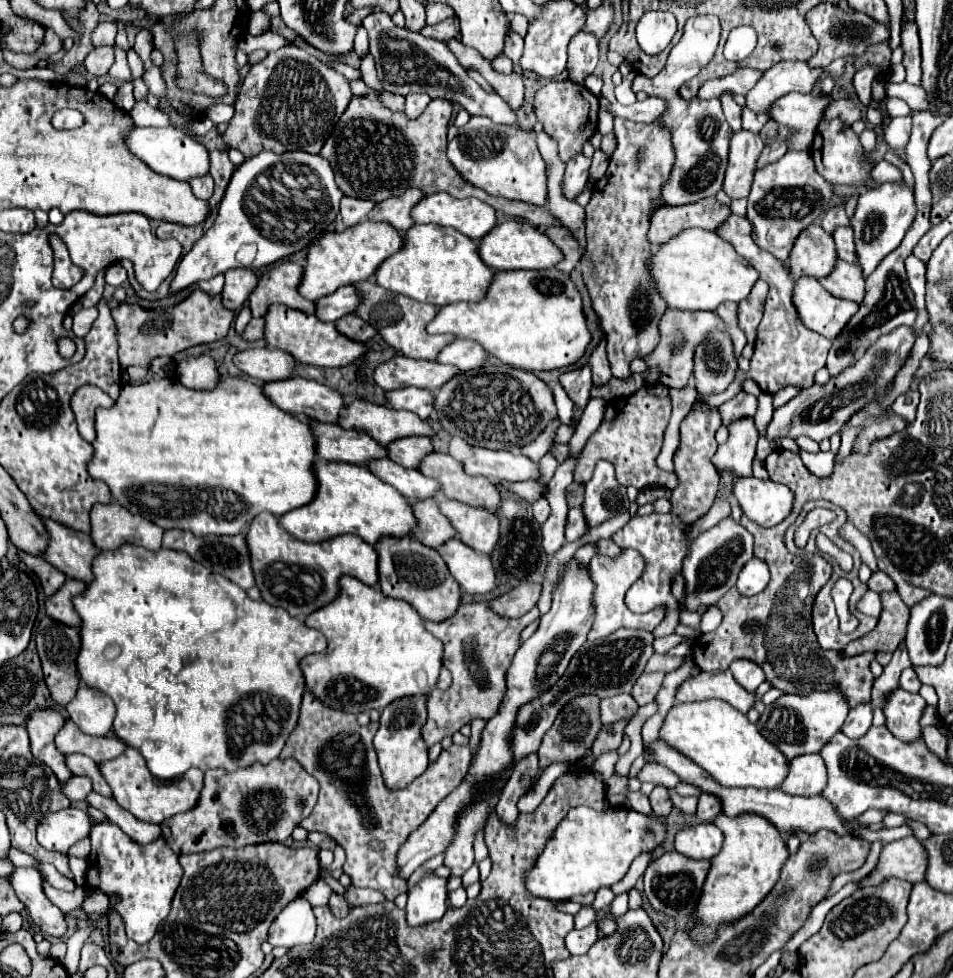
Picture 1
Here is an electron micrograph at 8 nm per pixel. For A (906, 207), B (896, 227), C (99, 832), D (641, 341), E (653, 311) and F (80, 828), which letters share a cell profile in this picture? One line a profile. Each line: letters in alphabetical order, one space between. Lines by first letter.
A B
C
D E
F

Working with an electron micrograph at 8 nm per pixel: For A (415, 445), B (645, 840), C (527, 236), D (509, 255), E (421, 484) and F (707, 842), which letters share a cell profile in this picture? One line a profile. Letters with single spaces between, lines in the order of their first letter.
A
B
C D
E
F

